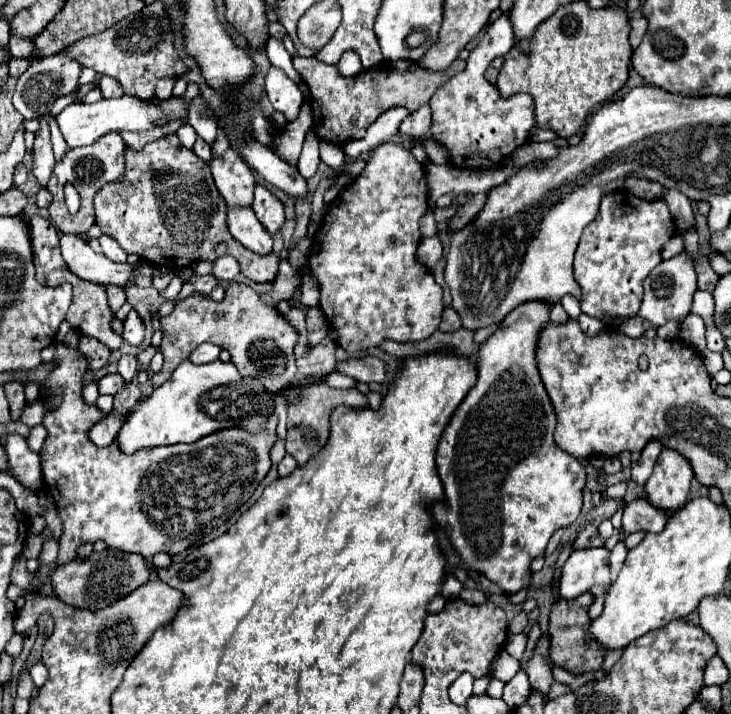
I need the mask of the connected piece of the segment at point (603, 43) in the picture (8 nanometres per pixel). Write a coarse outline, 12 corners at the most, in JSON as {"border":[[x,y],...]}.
{"border":[[558,7],[496,87],[568,139],[628,81],[622,9]]}

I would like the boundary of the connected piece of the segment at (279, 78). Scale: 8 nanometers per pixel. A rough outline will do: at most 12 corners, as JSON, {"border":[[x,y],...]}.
{"border":[[274,65],[266,75],[266,93],[288,121],[304,103],[298,85]]}

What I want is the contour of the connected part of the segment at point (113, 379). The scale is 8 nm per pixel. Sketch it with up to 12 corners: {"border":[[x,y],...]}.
{"border":[[106,375],[98,381],[100,395],[116,395],[124,379]]}

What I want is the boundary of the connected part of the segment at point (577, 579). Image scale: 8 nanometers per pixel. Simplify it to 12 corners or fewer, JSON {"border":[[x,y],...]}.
{"border":[[574,549],[560,591],[572,601],[590,585],[610,585],[610,551]]}

